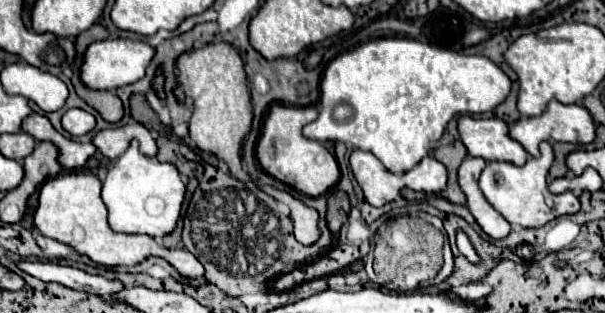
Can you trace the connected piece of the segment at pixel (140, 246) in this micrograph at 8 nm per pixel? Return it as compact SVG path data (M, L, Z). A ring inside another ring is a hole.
M64 173L48 179L40 189L40 205L34 213L34 225L50 239L66 243L80 255L88 255L94 263L106 267L138 265L146 257L166 259L182 277L198 279L204 275L202 263L186 249L160 247L152 237L146 235L124 235L114 233L106 221L106 205L100 199L100 179L92 173Z

